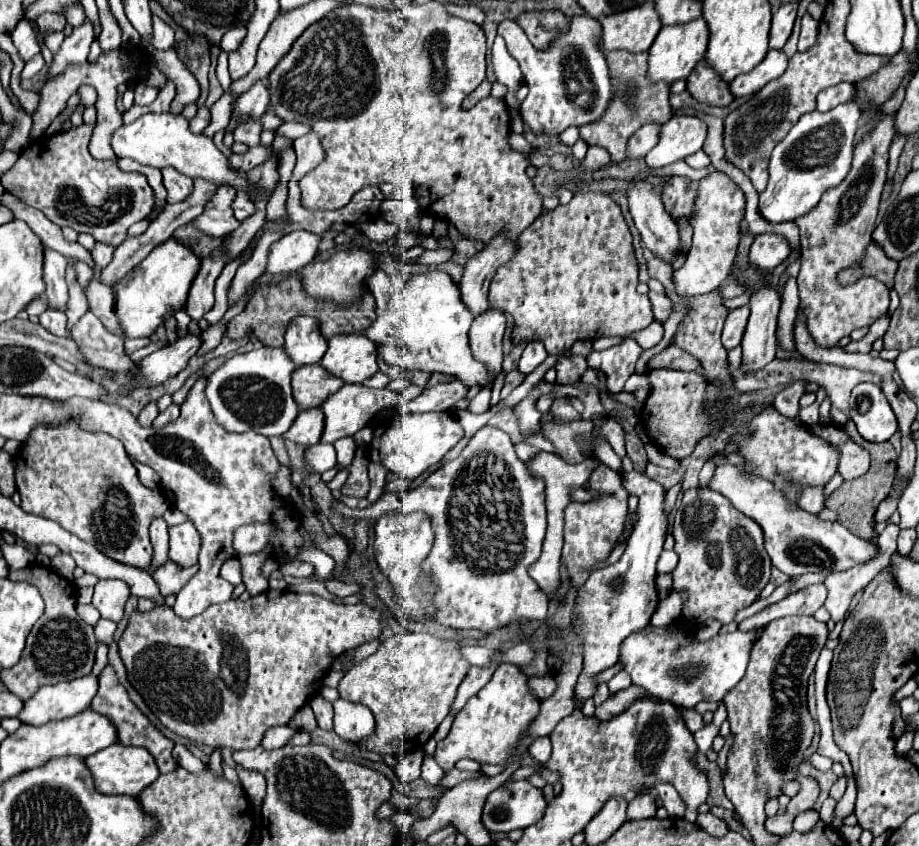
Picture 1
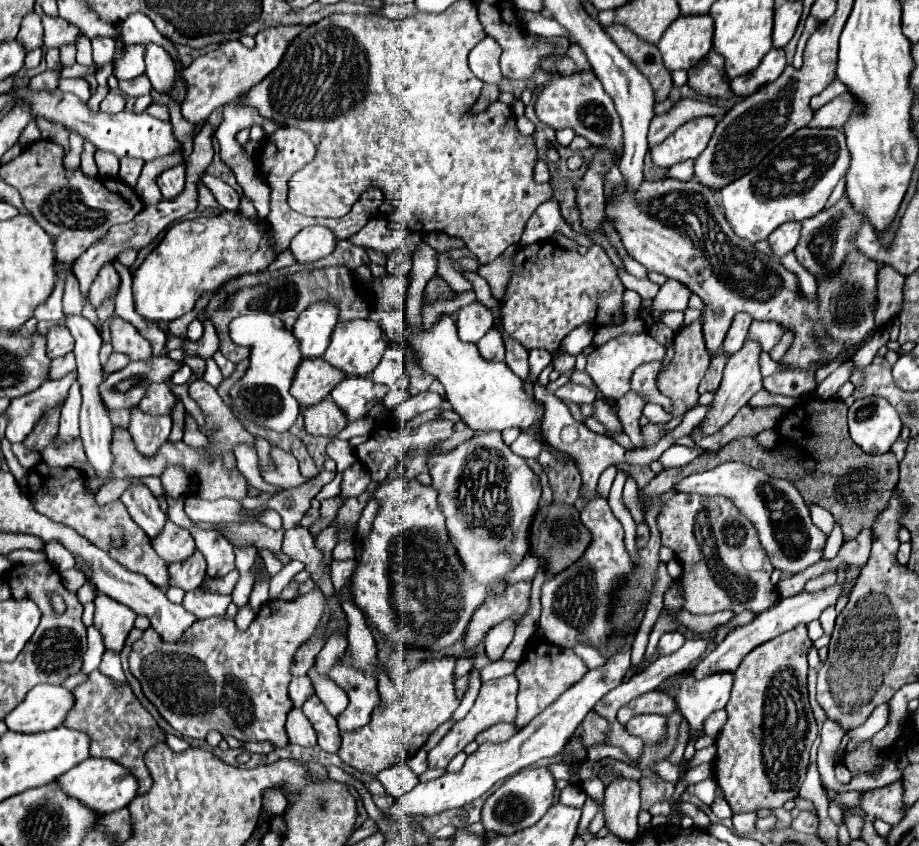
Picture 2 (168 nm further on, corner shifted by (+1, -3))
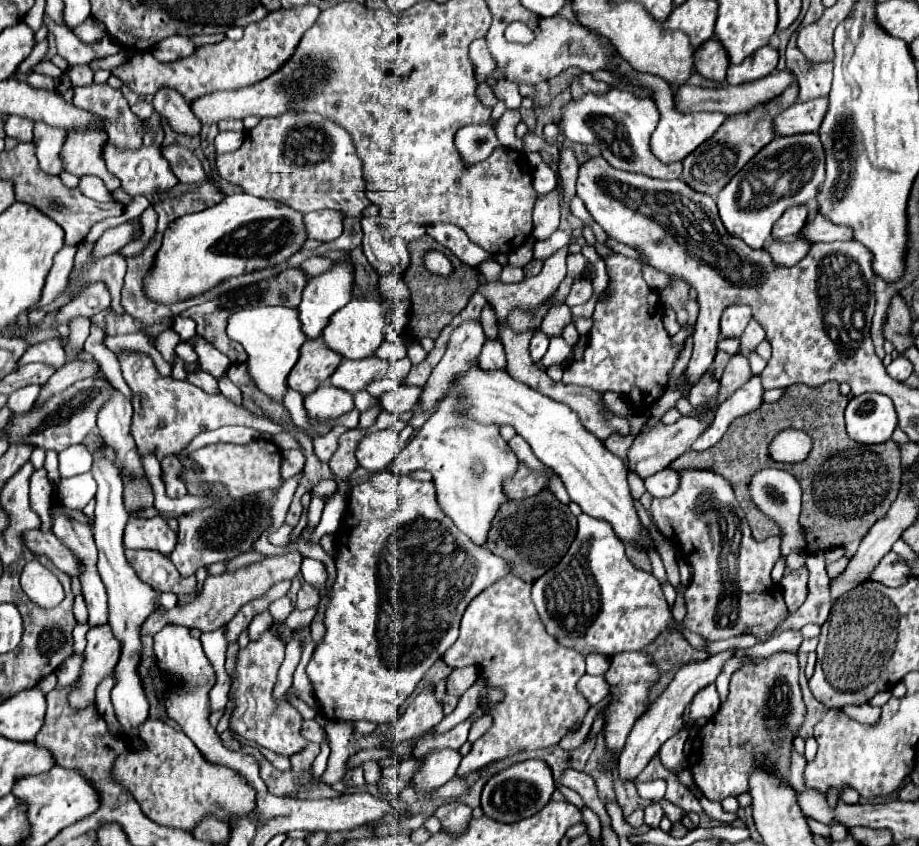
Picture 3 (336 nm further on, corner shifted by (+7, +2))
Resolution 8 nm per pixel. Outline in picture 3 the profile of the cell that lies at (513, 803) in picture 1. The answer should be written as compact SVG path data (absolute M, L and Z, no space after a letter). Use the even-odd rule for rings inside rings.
M524 760L494 774L482 788L482 810L498 822L518 822L540 812L556 790L552 770L542 760Z

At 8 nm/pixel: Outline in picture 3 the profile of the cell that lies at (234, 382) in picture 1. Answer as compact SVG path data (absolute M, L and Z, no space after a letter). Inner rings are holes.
M260 304L238 308L228 320L228 336L244 346L248 354L250 376L254 378L256 386L276 402L282 402L286 392L286 378L298 360L300 346L306 340L298 320L298 308Z

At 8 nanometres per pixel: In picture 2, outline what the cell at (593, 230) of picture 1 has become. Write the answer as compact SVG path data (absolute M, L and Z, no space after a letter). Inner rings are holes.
M538 241L520 247L512 255L512 275L500 299L502 325L504 331L528 351L542 347L554 353L560 341L580 325L590 325L592 329L620 325L626 317L622 307L624 291L626 287L618 277L618 269L602 245L592 243L582 255L554 241Z

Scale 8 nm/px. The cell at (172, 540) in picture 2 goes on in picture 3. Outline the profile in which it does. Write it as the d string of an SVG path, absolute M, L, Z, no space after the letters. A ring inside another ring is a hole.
M130 518L124 528L124 548L148 548L162 554L170 554L176 546L176 532L156 518Z

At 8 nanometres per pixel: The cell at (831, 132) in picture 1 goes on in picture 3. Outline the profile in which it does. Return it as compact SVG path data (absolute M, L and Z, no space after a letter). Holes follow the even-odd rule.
M794 134L774 138L718 194L716 204L724 228L732 236L744 240L750 248L764 248L764 242L770 240L774 222L784 214L786 208L814 200L822 176L824 148L818 140L818 134Z

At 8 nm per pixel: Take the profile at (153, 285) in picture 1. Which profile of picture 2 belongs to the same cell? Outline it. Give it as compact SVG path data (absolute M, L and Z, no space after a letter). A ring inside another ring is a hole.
M226 211L218 217L196 217L192 221L180 221L166 231L166 239L162 239L160 245L136 269L132 277L134 309L148 323L170 323L188 313L202 293L216 291L224 281L230 281L238 275L264 271L272 261L272 249L268 249L268 227L260 225L258 217L244 221L240 213Z

